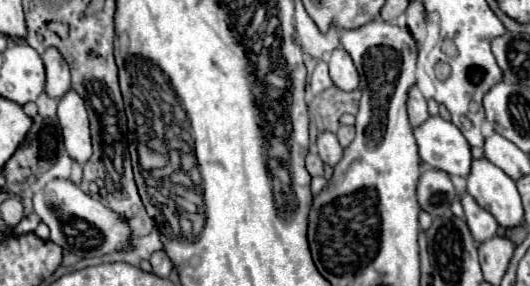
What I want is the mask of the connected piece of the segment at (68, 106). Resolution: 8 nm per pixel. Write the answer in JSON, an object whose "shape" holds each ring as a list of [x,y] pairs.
{"shape":[[[71,88],[59,98],[57,118],[63,132],[65,148],[77,162],[87,162],[91,158],[91,136],[89,120],[83,98]]]}

